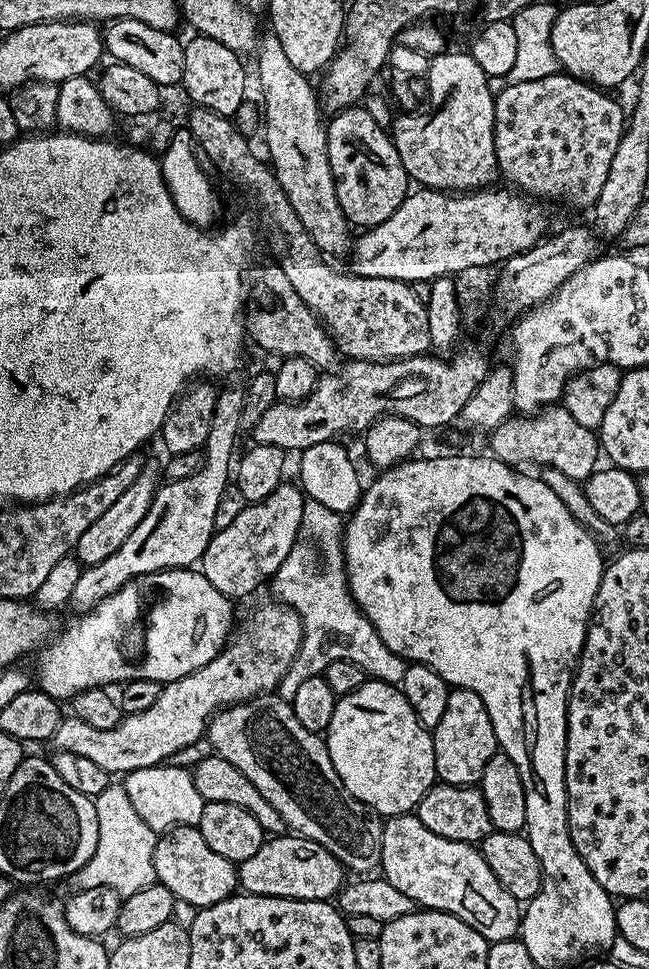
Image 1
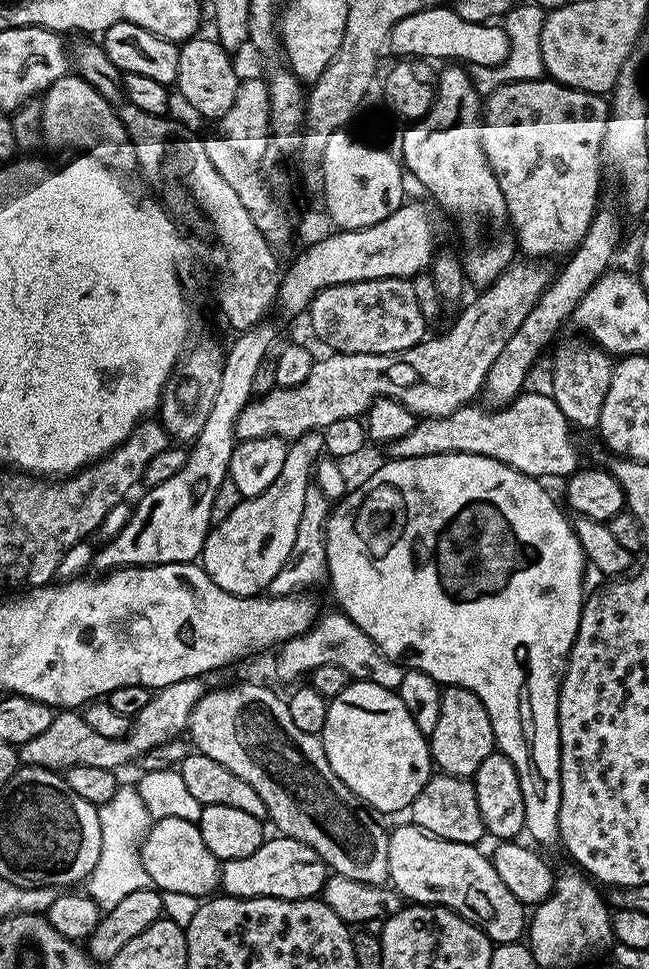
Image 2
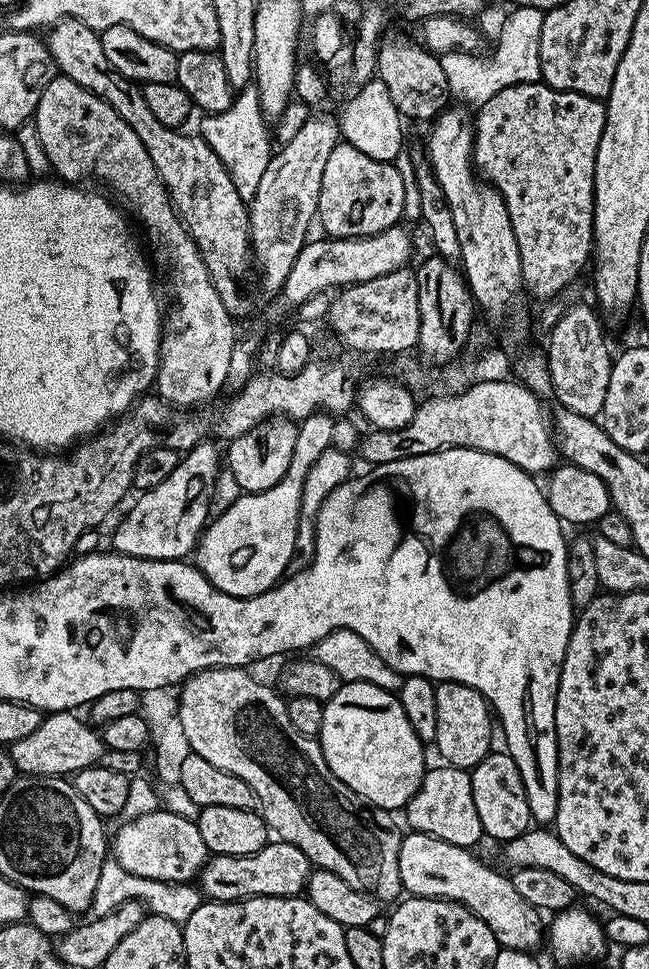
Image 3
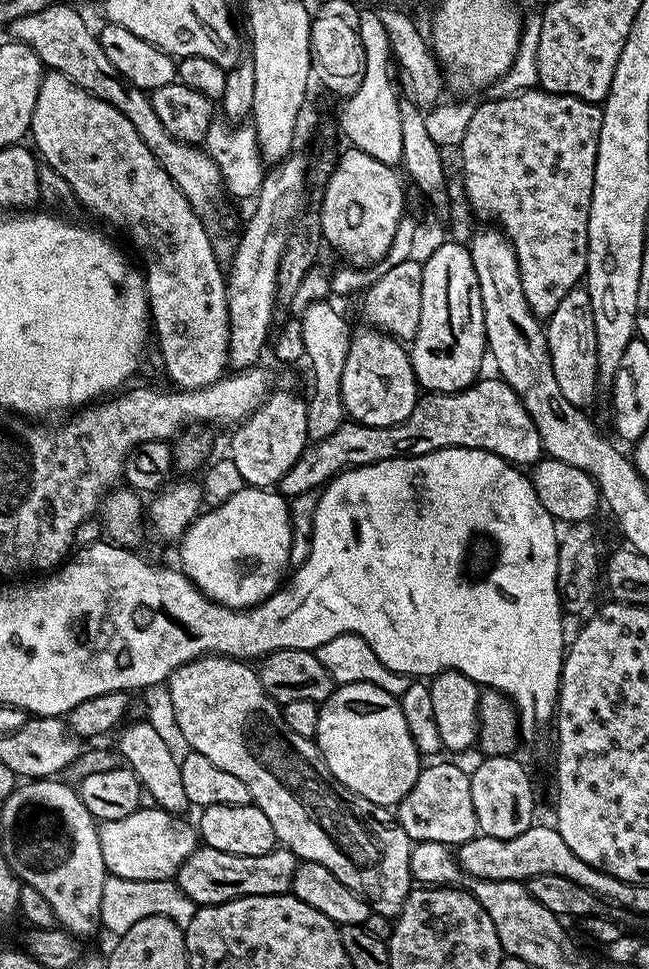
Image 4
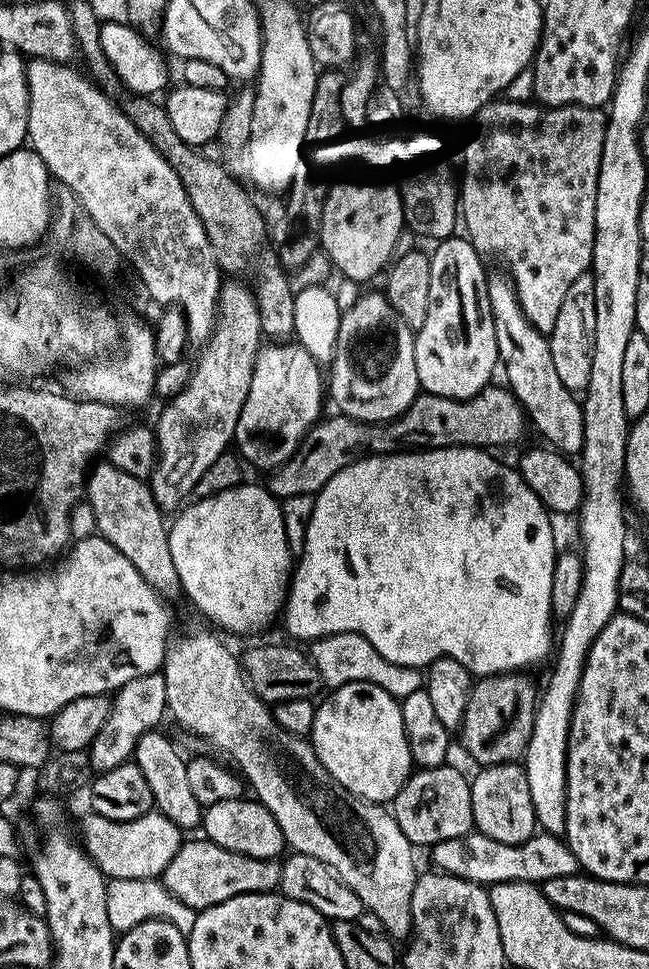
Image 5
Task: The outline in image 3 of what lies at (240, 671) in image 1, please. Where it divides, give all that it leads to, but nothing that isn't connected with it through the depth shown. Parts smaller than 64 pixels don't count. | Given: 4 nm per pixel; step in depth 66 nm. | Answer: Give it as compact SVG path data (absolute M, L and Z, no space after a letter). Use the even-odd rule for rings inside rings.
M75 711L47 713L38 730L33 730L26 738L18 738L18 742L11 744L12 761L17 773L68 778L83 768L99 765L100 755L106 752L101 733L91 723L83 724L76 716L79 715Z

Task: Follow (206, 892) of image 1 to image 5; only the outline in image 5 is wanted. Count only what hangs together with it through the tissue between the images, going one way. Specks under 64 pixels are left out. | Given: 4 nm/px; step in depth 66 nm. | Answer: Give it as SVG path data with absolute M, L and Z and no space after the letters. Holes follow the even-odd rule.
M155 810L133 820L111 820L105 816L88 814L80 828L78 824L78 836L84 851L109 881L163 877L170 858L174 858L182 843L181 828Z

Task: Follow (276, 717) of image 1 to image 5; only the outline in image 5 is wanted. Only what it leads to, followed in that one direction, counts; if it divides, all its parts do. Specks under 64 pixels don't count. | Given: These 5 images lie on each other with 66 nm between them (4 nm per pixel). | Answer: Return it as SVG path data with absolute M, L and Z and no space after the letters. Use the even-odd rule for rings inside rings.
M192 632L189 636L184 636L181 640L173 639L169 643L168 650L164 654L164 681L166 682L166 702L168 703L168 712L173 716L182 727L188 732L197 732L204 740L209 740L216 748L228 752L227 759L238 769L239 775L250 785L254 791L255 799L266 806L266 810L270 810L270 814L274 814L274 822L278 822L278 826L284 835L284 843L292 852L301 852L310 858L318 858L318 862L322 862L326 866L330 866L336 876L346 886L350 886L350 890L354 890L354 894L358 894L358 898L363 902L365 909L376 915L382 922L385 933L389 937L394 936L407 937L412 930L412 895L414 894L414 886L416 885L416 877L418 869L416 869L416 856L414 846L406 838L406 834L402 834L402 830L398 826L398 822L392 817L391 811L383 804L374 804L370 800L363 800L360 796L350 794L350 790L346 790L346 786L342 786L329 772L326 766L322 766L322 762L318 758L318 754L313 750L311 743L303 735L295 732L287 732L287 730L277 724L273 709L264 701L259 700L252 692L247 680L244 679L244 672L240 669L240 662L237 653L232 653L222 641L216 636L211 636L208 632Z

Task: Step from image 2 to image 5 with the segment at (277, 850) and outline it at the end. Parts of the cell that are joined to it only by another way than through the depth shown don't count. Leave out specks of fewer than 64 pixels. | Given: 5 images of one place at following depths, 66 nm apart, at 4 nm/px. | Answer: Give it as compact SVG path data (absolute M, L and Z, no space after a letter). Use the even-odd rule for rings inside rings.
M207 838L185 839L170 858L162 883L170 894L194 909L209 908L235 896L251 892L270 892L280 883L280 864L276 860L259 860L218 846Z

